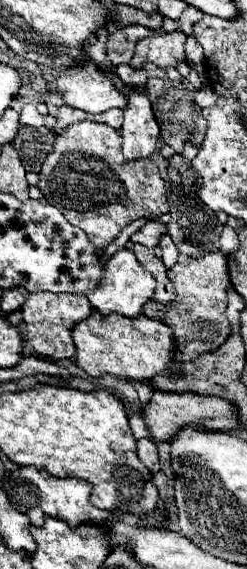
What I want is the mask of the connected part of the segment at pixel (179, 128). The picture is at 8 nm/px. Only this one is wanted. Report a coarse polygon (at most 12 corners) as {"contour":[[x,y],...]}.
{"contour":[[149,79],[161,137],[181,153],[201,145],[207,121],[183,83]]}

